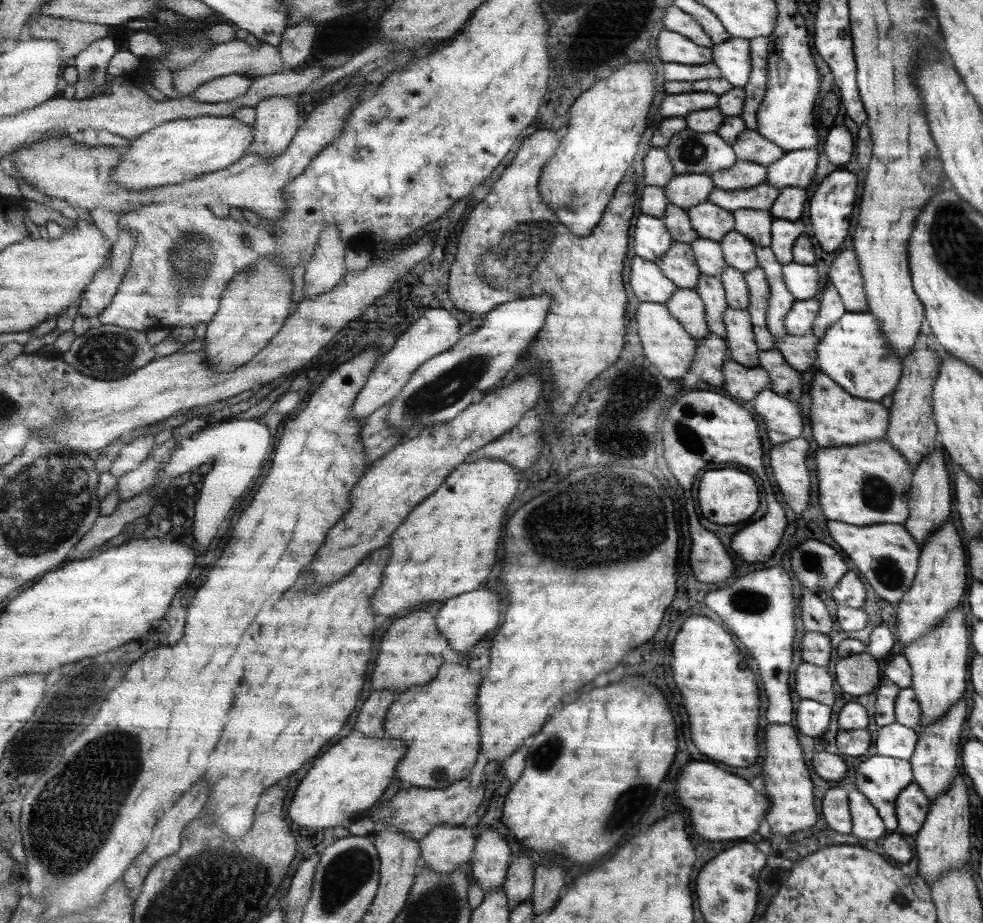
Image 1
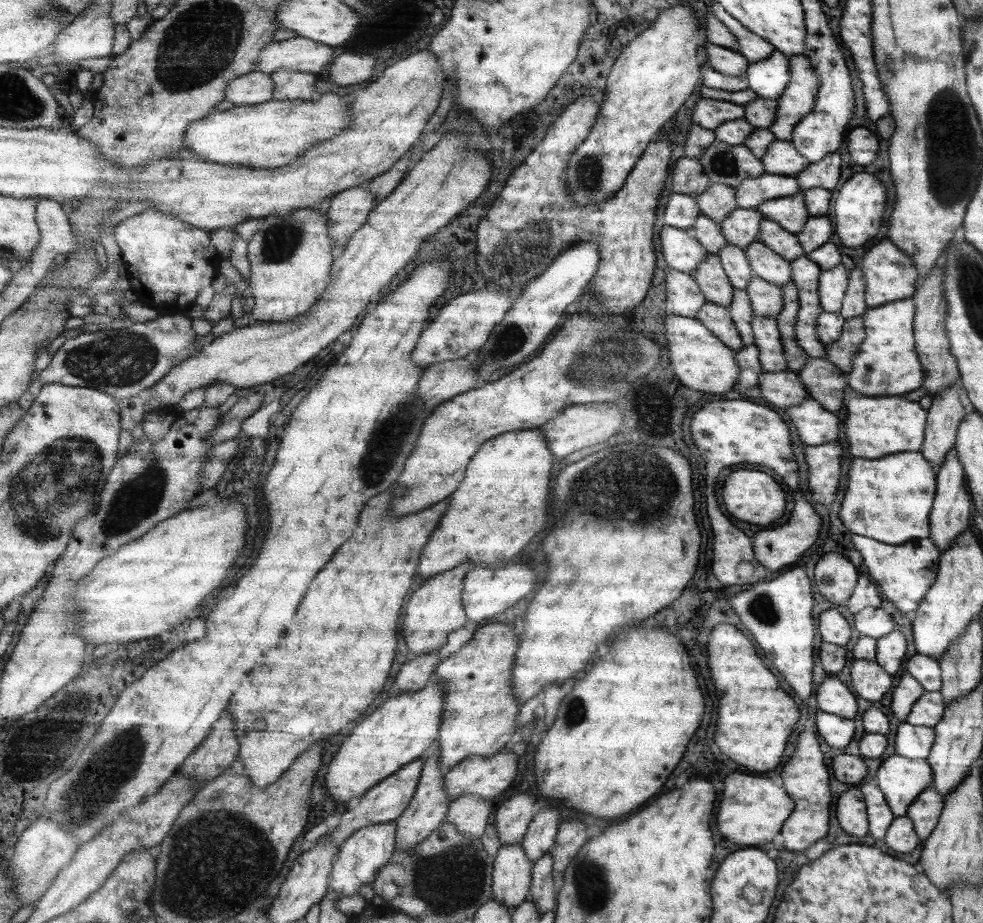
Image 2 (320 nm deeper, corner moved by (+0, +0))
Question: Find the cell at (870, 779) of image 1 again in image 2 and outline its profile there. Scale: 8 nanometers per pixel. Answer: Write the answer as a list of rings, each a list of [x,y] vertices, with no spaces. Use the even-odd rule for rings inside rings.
[[[895,754],[881,762],[876,778],[892,813],[897,817],[905,815],[908,806],[933,782],[932,767],[926,760]]]

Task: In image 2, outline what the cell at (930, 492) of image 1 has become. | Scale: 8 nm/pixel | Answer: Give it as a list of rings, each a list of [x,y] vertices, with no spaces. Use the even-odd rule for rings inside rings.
[[[955,383],[941,389],[932,399],[927,410],[924,429],[924,445],[919,454],[928,460],[934,470],[944,465],[945,457],[956,442],[956,432],[965,417],[963,404],[959,401],[959,386]]]

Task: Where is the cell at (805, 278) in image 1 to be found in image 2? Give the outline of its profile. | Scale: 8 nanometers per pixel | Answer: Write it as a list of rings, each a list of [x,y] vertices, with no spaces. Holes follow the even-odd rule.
[[[841,265],[820,271],[820,305],[825,312],[840,312],[844,292],[848,286],[848,275],[849,272]]]

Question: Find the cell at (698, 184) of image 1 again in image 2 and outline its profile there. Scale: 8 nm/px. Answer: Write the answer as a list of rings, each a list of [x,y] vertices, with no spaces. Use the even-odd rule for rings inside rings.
[[[717,183],[694,196],[701,215],[720,223],[736,209],[736,189]]]

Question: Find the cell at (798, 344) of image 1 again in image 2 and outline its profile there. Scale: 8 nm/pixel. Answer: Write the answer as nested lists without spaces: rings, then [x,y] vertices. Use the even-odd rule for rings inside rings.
[[[863,317],[844,319],[842,333],[836,342],[825,345],[825,360],[833,363],[839,370],[849,374],[851,359],[858,354],[858,348],[864,339]]]

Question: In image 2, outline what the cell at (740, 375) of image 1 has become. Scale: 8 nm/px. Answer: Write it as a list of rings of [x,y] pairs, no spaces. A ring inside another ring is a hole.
[[[789,370],[763,372],[758,381],[759,397],[777,408],[785,409],[801,404],[809,397],[801,379]]]

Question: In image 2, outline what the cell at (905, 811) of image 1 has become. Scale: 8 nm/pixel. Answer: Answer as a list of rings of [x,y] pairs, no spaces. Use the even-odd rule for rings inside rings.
[[[933,786],[920,793],[915,801],[908,806],[906,817],[911,820],[919,841],[931,836],[944,808],[944,801]]]

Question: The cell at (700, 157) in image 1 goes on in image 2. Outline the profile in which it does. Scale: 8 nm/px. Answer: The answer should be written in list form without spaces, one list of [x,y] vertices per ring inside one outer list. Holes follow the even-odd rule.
[[[713,141],[698,161],[711,183],[736,189],[746,178],[764,173],[764,165],[745,145],[729,146]]]

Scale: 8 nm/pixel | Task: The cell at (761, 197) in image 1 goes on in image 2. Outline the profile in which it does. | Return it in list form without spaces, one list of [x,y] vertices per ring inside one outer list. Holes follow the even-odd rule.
[[[801,191],[793,196],[771,198],[757,206],[756,211],[765,219],[772,219],[792,235],[801,232],[810,217]]]

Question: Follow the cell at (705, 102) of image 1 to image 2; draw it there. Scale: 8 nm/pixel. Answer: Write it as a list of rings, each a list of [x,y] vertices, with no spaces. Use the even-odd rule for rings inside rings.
[[[700,98],[691,111],[691,122],[692,125],[713,131],[725,122],[743,119],[743,111],[743,106],[730,102]]]

